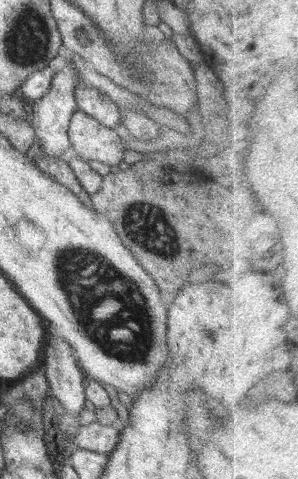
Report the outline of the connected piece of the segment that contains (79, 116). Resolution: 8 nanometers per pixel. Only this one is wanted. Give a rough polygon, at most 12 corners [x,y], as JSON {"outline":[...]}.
{"outline":[[80,110],[68,136],[82,160],[116,166],[126,148],[116,131]]}

